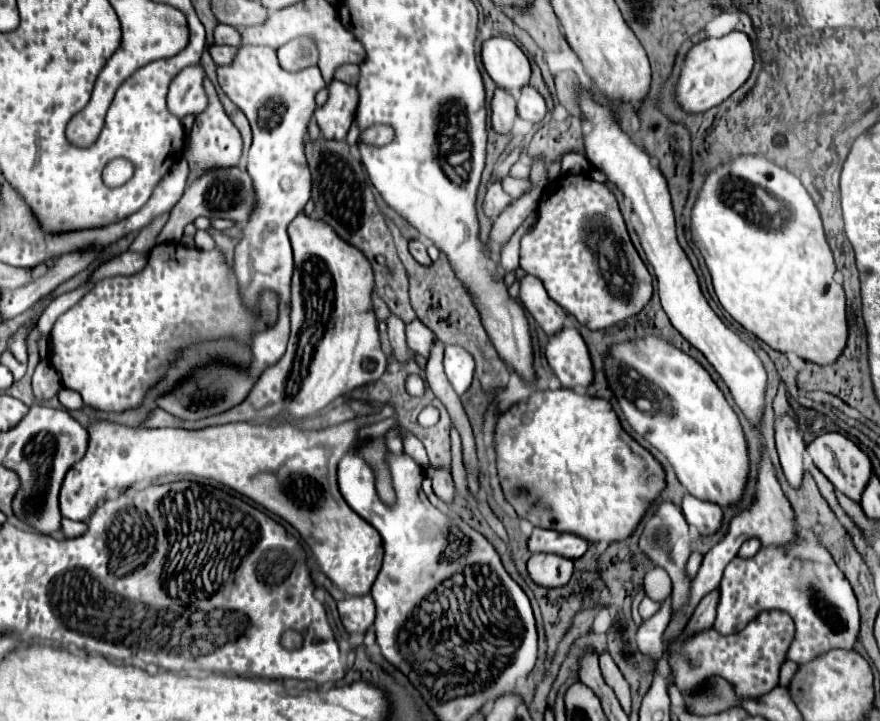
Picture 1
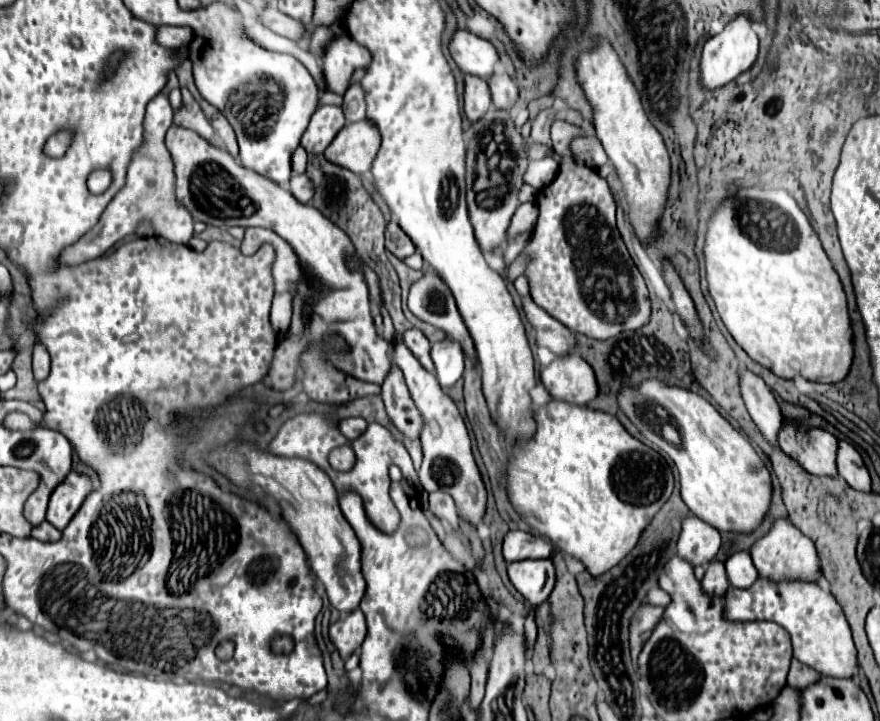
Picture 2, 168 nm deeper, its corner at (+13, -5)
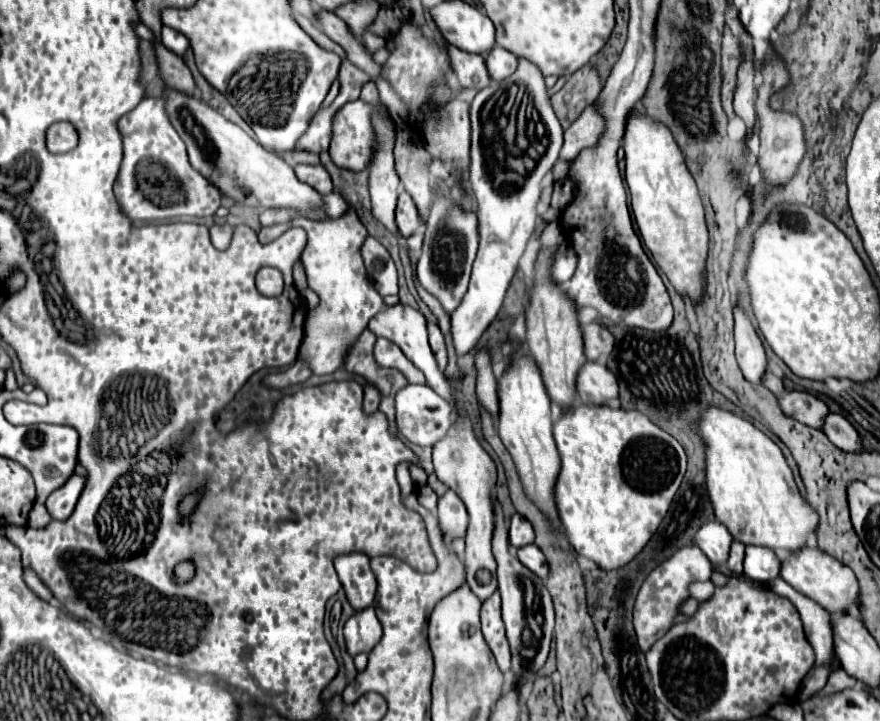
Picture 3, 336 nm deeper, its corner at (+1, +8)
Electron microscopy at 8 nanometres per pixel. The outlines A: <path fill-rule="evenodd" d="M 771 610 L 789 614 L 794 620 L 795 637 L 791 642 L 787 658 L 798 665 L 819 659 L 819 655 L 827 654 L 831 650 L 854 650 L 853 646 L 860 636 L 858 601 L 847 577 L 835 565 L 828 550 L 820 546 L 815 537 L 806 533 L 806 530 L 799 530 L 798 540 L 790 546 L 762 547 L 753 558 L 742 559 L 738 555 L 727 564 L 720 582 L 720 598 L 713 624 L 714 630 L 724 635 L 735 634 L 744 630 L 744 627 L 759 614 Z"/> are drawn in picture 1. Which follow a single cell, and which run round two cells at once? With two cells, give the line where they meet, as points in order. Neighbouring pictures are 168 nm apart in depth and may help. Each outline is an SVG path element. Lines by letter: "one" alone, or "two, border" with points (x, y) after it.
A: one

